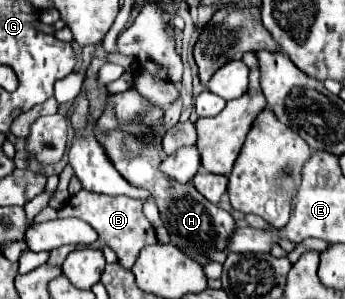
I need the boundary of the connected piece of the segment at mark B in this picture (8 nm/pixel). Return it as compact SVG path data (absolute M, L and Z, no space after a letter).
M79 190L59 210L52 208L48 208L48 210L47 217L52 217L51 213L53 213L53 218L81 218L87 224L91 224L99 234L99 238L93 246L97 250L103 250L105 246L113 248L117 258L119 258L119 264L127 270L133 268L133 264L135 264L143 246L149 246L149 244L157 242L153 226L143 216L143 202L141 200L131 200L127 196L107 196L107 194L95 194L95 192Z

